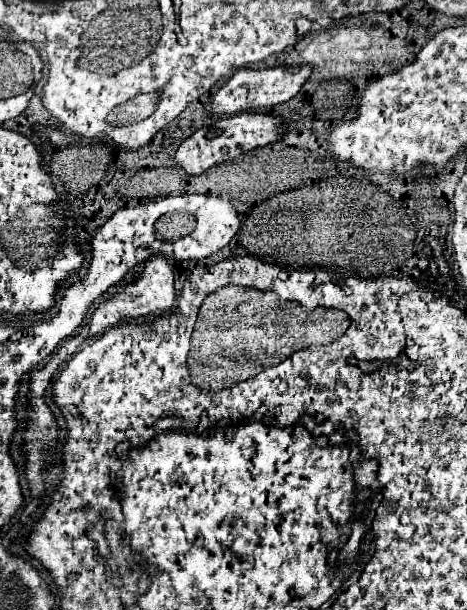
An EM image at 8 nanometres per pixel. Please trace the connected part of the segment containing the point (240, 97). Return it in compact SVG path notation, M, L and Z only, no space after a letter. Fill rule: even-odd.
M298 65L298 67L270 67L270 69L248 69L238 71L234 77L214 95L214 99L208 103L208 107L214 113L242 113L242 111L264 111L272 109L276 105L282 105L298 95L302 85L310 79L312 67L310 65Z

